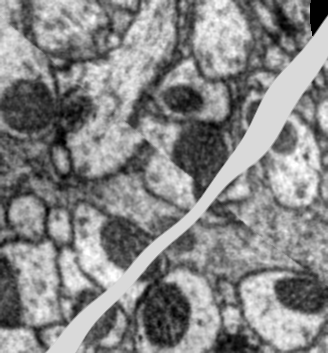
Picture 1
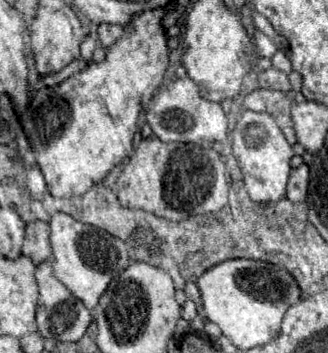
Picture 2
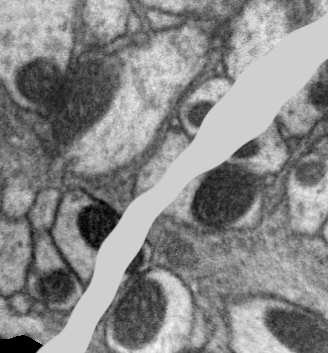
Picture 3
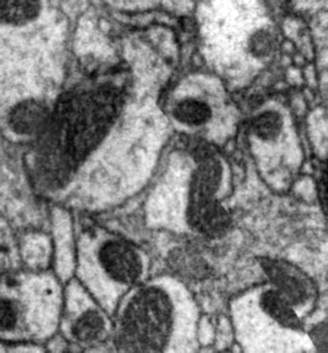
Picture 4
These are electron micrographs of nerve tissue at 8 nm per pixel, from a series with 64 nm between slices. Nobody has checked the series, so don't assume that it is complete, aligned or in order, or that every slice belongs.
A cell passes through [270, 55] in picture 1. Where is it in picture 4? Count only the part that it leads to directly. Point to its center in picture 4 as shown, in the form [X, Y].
[293, 75]

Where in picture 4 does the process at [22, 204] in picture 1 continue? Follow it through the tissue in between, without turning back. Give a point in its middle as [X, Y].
[36, 245]

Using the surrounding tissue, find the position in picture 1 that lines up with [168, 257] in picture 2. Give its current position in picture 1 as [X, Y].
[208, 263]

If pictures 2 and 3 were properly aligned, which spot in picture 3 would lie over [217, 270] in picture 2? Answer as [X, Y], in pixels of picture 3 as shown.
[245, 299]

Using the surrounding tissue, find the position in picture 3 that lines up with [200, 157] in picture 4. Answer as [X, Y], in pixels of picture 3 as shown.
[232, 184]

